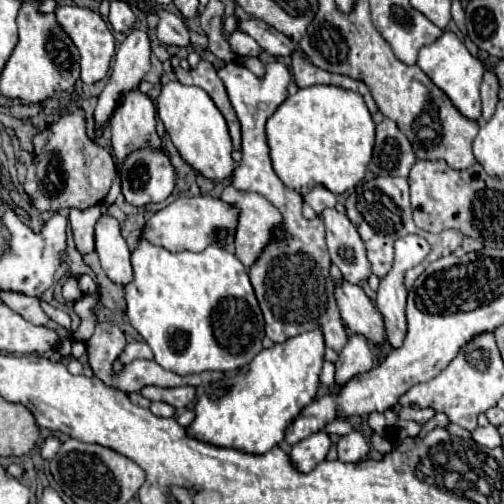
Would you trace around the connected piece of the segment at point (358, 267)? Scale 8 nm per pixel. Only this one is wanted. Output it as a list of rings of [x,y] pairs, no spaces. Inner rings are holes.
[[[334,207],[322,211],[322,221],[326,227],[326,243],[330,259],[342,271],[344,279],[350,283],[360,283],[372,273],[366,259],[364,243],[344,213],[338,213]]]

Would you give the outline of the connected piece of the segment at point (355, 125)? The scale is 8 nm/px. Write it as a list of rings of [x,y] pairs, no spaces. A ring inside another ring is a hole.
[[[312,85],[306,89],[298,89],[296,95],[290,95],[276,109],[276,113],[266,123],[266,135],[268,135],[274,171],[284,181],[284,185],[304,195],[316,183],[322,183],[324,187],[328,187],[332,193],[338,195],[356,187],[364,179],[374,151],[376,125],[362,95],[358,95],[356,91],[346,91],[334,85]]]

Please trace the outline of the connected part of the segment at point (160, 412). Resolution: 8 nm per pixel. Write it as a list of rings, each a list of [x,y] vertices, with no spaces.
[[[162,401],[152,403],[152,405],[150,405],[150,411],[152,411],[154,415],[158,415],[158,417],[174,417],[174,415],[176,415],[176,409],[170,407],[168,403],[162,403]]]

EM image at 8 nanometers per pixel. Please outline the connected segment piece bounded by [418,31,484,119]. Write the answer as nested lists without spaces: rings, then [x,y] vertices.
[[[444,31],[434,43],[424,45],[418,53],[418,67],[452,99],[458,111],[470,119],[480,119],[480,81],[484,73],[484,65],[468,53],[464,41],[452,31]]]

